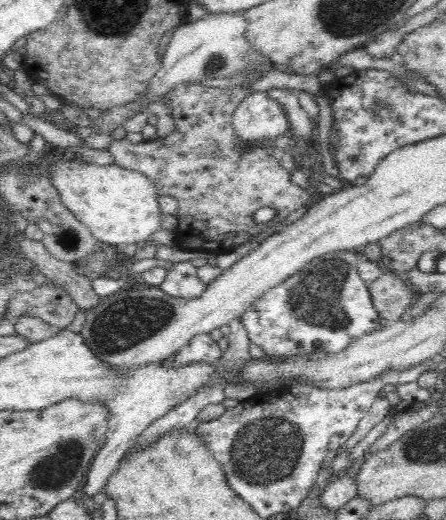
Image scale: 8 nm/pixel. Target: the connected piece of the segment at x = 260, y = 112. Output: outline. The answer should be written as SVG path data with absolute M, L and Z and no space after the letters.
M268 91L249 93L235 109L232 120L234 131L245 141L258 142L261 138L277 138L289 133L290 122L283 107L274 98L269 96Z

